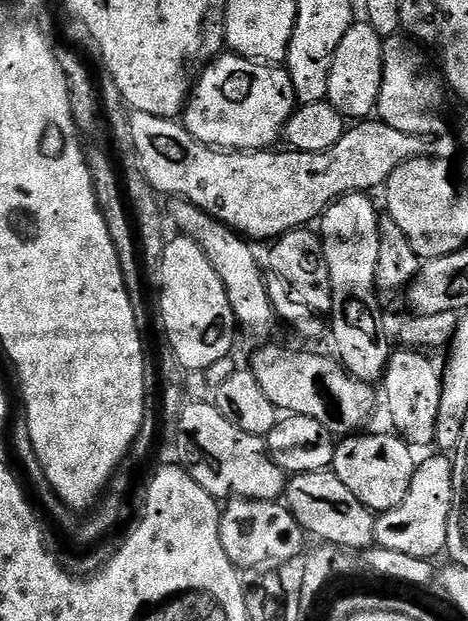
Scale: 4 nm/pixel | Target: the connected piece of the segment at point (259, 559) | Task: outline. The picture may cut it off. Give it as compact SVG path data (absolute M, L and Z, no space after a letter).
M240 497L225 502L220 523L220 539L224 543L224 551L228 551L228 559L232 559L232 563L239 570L246 571L258 569L261 565L279 567L293 557L303 556L308 534L285 504Z

